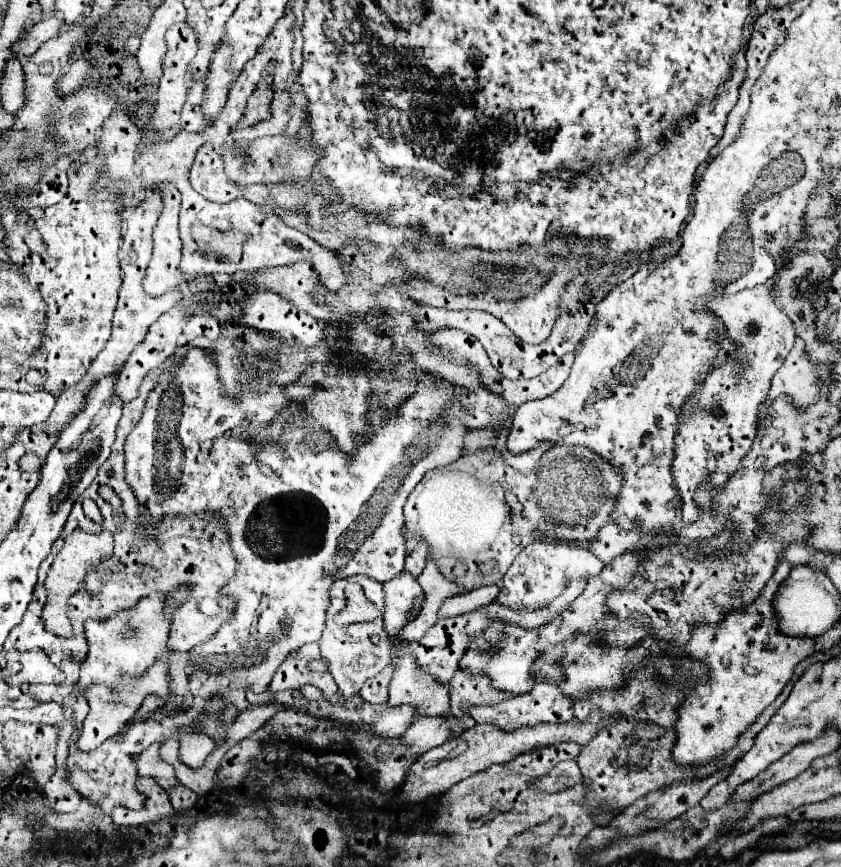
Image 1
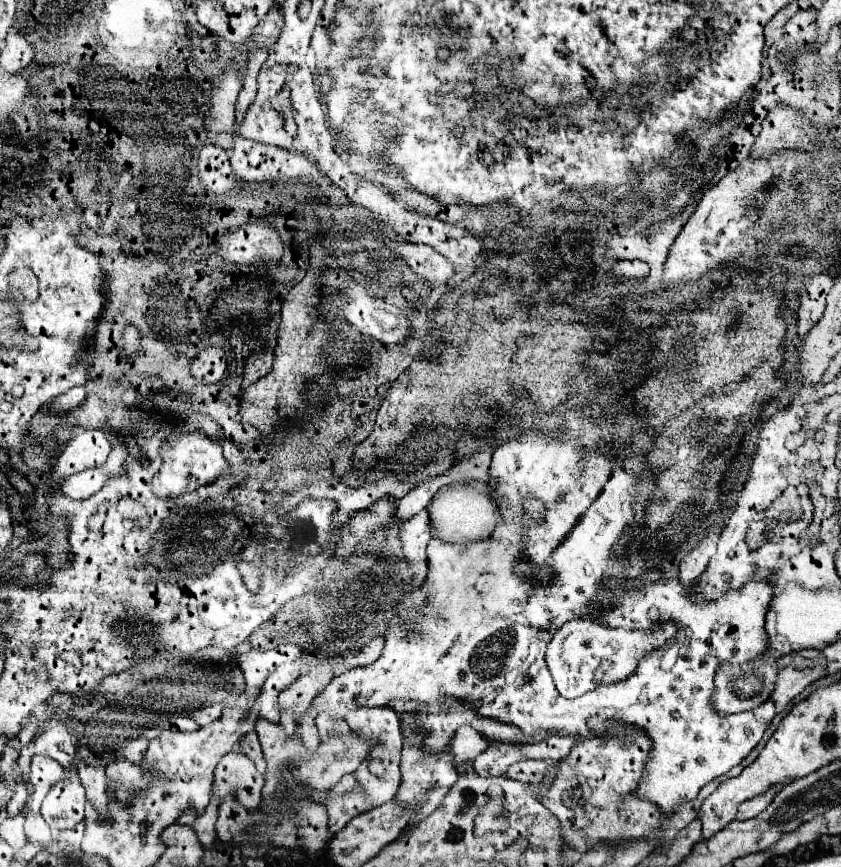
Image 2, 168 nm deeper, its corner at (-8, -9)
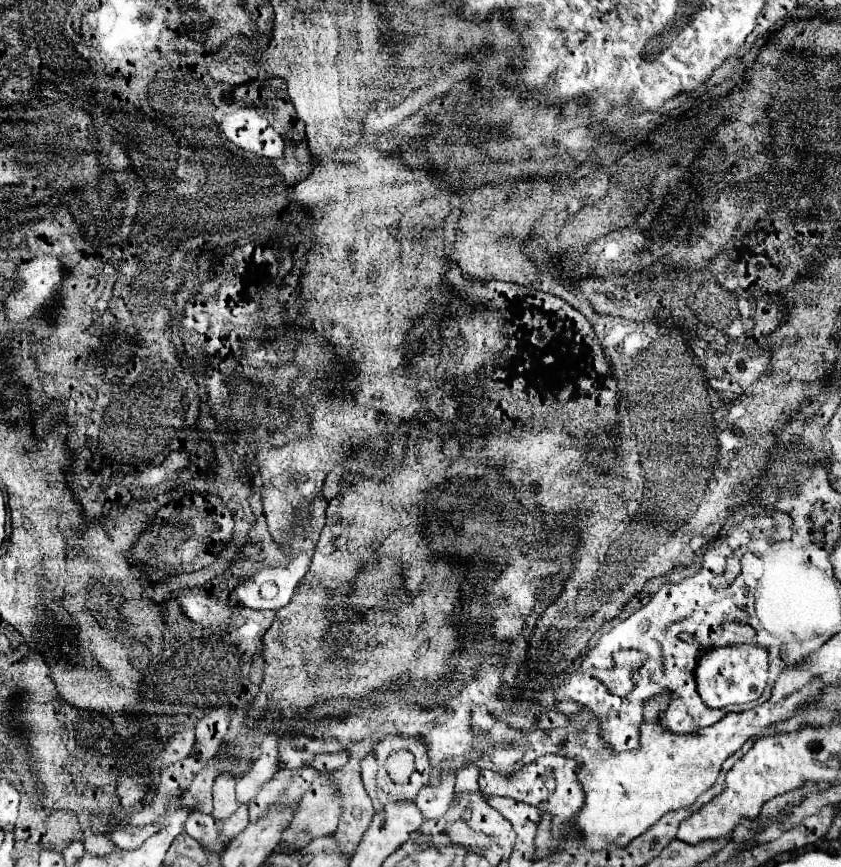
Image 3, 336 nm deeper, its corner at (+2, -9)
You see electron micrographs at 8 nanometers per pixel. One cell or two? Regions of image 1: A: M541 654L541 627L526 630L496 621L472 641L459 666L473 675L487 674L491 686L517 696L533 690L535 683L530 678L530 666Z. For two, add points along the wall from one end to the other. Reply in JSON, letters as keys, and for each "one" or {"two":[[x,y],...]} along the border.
{"A":"one"}

